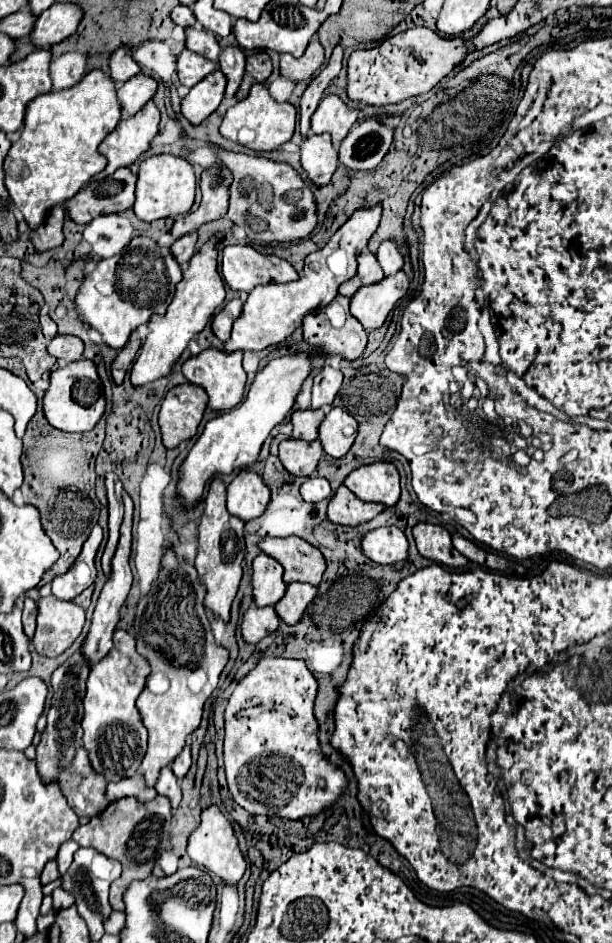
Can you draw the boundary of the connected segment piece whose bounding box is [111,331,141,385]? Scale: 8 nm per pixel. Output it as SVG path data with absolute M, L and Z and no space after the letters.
M135 331L135 333L131 333L129 343L119 351L117 359L115 359L115 361L113 361L113 365L111 365L113 381L115 381L117 385L119 385L119 383L123 383L123 377L125 377L127 369L131 367L131 363L135 361L135 355L137 355L139 347L141 347L141 337L139 337L139 333Z

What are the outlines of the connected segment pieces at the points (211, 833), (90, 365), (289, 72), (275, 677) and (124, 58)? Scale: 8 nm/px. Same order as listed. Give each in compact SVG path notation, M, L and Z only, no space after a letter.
M209 807L209 809L205 809L203 813L201 813L201 823L199 823L199 827L191 833L191 837L189 837L189 843L187 843L187 853L189 853L189 857L195 861L195 863L199 863L199 865L203 865L205 869L209 869L209 871L213 871L217 877L221 877L227 885L237 885L239 883L239 879L243 877L243 873L245 873L245 859L243 859L243 855L241 855L241 851L239 851L239 847L237 847L237 837L235 837L235 833L233 833L233 827L231 827L231 823L227 821L227 817L219 811L219 807Z
M79 359L75 363L67 363L55 369L51 373L51 385L45 391L43 411L47 421L61 431L71 431L71 433L91 431L105 413L105 395L103 395L101 377L97 373L97 365L91 359Z
M317 37L311 39L309 47L301 57L293 57L289 53L281 55L281 75L293 79L293 81L303 81L309 79L319 71L323 65L323 45L319 43Z
M261 659L237 685L225 709L225 771L233 801L253 815L279 815L287 819L315 817L329 809L347 789L347 775L325 757L315 717L317 679L299 659Z
M121 47L117 49L111 59L109 59L109 73L111 73L111 79L115 83L125 83L129 81L133 75L139 73L139 67L137 63L131 59L131 51L127 47Z

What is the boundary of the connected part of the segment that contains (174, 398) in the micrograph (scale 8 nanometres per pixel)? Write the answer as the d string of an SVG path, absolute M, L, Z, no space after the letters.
M183 383L173 387L159 411L159 427L163 445L167 449L177 447L183 439L191 439L203 419L207 407L207 393L197 385Z

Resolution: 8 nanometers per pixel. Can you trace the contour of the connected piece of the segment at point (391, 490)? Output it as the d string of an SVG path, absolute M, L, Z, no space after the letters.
M377 461L357 467L345 479L345 485L363 501L393 507L399 501L399 471L391 461Z

